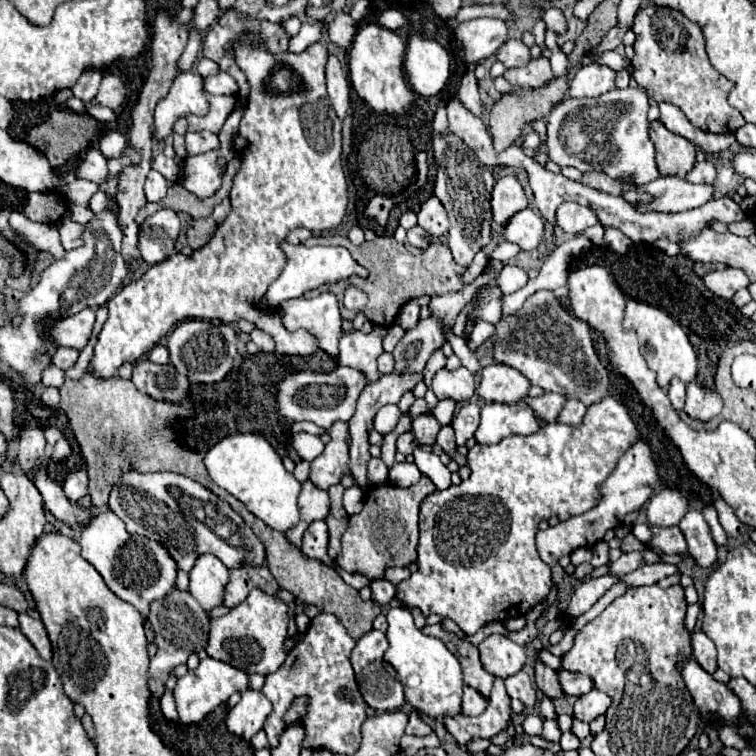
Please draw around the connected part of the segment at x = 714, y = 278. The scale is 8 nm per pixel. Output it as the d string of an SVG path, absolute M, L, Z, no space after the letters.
M718 268L718 270L710 270L704 276L704 284L712 294L726 298L726 300L732 300L732 296L740 288L746 288L750 284L750 280L738 268Z

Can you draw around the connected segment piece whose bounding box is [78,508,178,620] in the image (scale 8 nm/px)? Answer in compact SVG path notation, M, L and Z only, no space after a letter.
M108 508L100 510L90 520L90 524L82 530L78 544L82 546L82 558L98 570L106 586L120 600L132 604L144 620L150 614L150 604L154 600L164 600L176 588L178 566L174 558L168 554L168 550L158 540L140 534L130 534L124 522Z

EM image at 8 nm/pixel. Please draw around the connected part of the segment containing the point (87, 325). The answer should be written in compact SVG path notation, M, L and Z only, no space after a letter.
M84 308L78 316L58 320L58 324L42 324L42 328L46 328L50 336L54 336L54 342L58 346L82 350L92 336L94 318L96 318L96 312L92 308Z

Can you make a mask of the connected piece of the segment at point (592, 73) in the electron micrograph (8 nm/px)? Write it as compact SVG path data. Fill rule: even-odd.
M602 64L580 68L572 78L568 92L572 98L596 98L614 88L614 76L616 72Z

